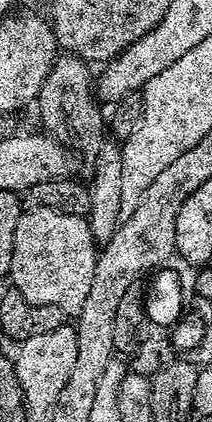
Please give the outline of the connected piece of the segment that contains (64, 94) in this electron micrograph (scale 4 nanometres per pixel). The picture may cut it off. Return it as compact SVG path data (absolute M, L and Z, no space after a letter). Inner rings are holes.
M67 52L61 53L53 62L46 80L42 80L40 94L34 103L35 109L40 109L40 122L45 131L51 134L73 155L93 160L98 156L98 150L106 139L106 114L103 114L101 103L94 93L94 70L87 62L83 62L78 56Z

